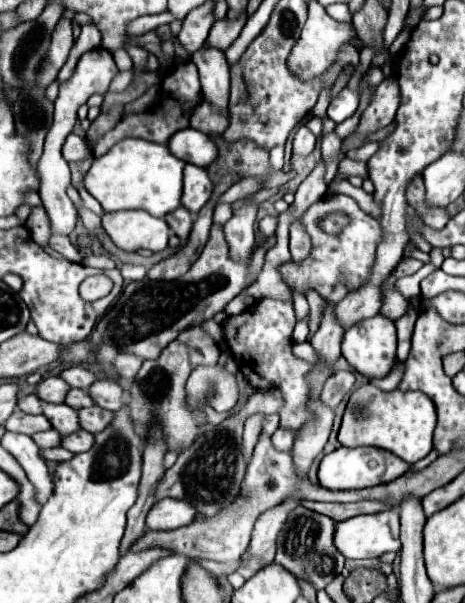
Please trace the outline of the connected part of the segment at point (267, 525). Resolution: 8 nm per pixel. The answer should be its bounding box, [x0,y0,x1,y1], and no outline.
[250,502,298,564]

